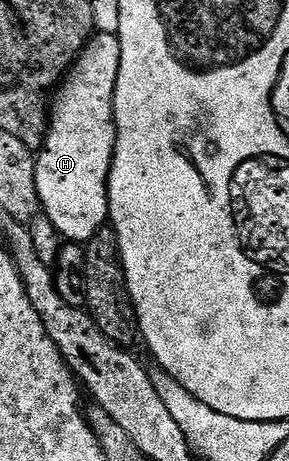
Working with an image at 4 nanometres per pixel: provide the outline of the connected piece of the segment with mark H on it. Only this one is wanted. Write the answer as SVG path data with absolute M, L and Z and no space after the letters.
M96 33L83 46L75 64L67 72L61 86L54 92L49 107L47 138L37 152L37 193L42 214L53 221L64 240L86 244L109 219L107 182L115 156L115 90L121 69L121 45L118 35Z

